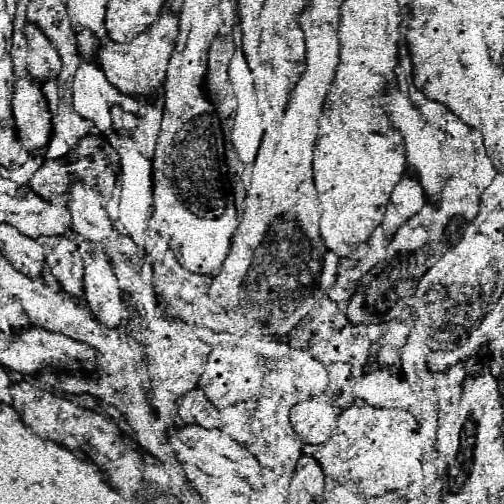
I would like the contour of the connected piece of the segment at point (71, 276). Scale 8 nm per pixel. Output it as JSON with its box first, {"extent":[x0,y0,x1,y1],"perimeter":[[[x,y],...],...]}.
{"extent":[44,237,84,295],"perimeter":[[[60,237],[56,247],[44,245],[46,269],[58,279],[60,287],[68,295],[80,295],[84,263],[76,253],[76,243],[70,237]]]}

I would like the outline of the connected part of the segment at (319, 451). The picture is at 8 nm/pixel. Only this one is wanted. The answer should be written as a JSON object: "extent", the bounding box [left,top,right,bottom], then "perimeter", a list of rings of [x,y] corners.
{"extent":[302,407,418,497],"perimeter":[[[360,407],[360,409],[346,409],[338,417],[338,427],[334,437],[324,445],[304,445],[302,455],[314,457],[320,467],[324,469],[324,475],[332,479],[334,483],[340,483],[350,493],[358,493],[362,497],[402,497],[408,489],[408,485],[414,481],[414,471],[418,467],[418,433],[416,423],[410,413],[402,411],[380,411],[374,407]]]}

